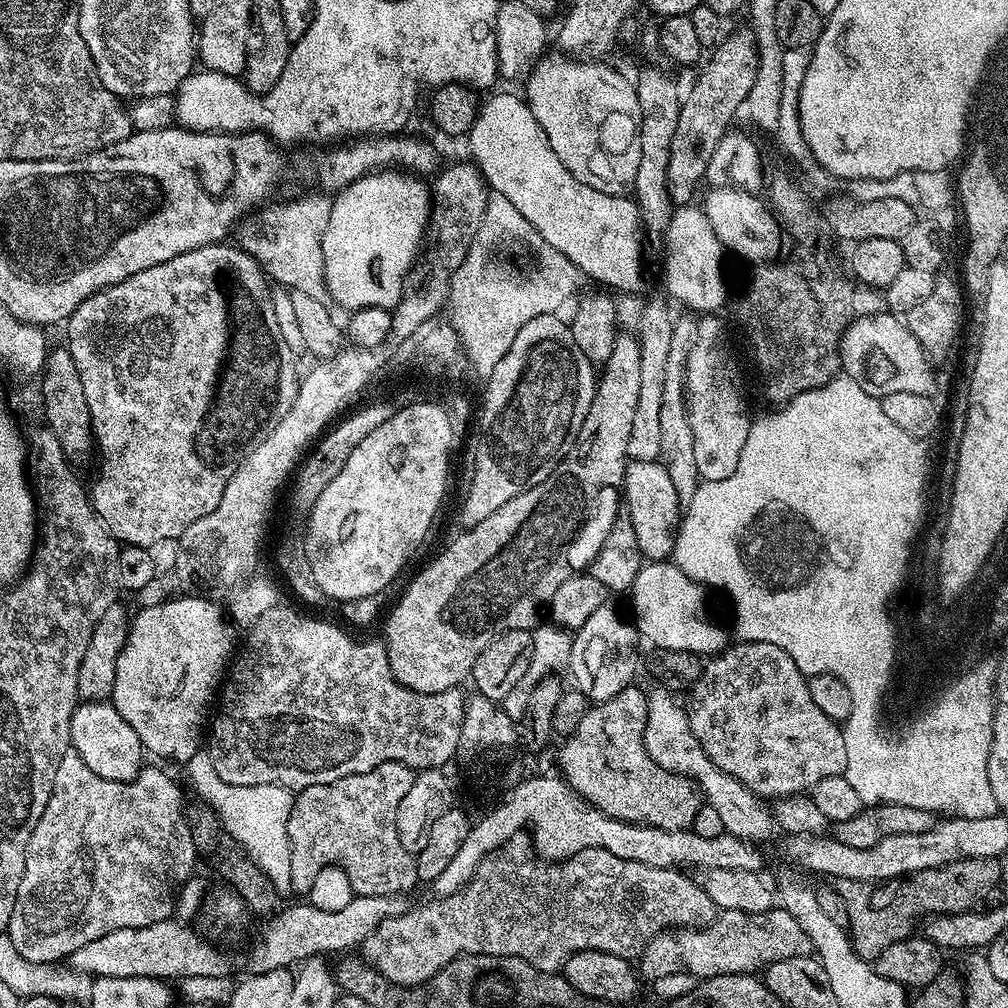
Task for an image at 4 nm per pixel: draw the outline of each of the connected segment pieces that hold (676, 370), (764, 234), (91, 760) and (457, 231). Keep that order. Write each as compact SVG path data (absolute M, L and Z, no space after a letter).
M684 314L672 325L670 334L670 354L666 357L666 383L662 386L662 407L660 408L660 443L659 461L664 465L666 474L670 474L670 482L674 482L674 490L682 502L694 498L695 490L701 484L698 465L694 462L694 434L690 434L690 418L684 397L684 367L688 361L690 350L696 341L697 321L691 315Z
M716 186L713 192L705 194L702 209L709 226L729 253L737 252L751 262L772 262L781 255L782 225L770 211L769 205L761 200L743 188Z
M84 702L77 706L70 722L70 738L71 751L78 753L98 778L110 778L114 782L135 780L141 768L145 767L144 743L111 702Z
M467 162L443 168L435 173L436 181L431 181L430 184L433 195L432 210L426 239L422 245L422 255L406 277L404 295L400 297L396 307L391 309L390 340L393 345L409 337L422 322L437 315L445 307L451 276L466 258L471 239L474 238L483 215L486 214L490 189L488 181L484 179L476 164Z

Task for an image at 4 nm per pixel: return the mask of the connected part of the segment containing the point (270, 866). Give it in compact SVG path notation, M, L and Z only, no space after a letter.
M204 750L194 753L186 762L186 768L189 786L200 795L197 797L203 803L215 810L225 830L239 842L242 850L246 850L248 857L263 870L266 878L274 882L274 890L281 894L291 893L288 819L294 799L293 789L277 784L230 786L230 782L222 782L222 778L218 778L211 755Z

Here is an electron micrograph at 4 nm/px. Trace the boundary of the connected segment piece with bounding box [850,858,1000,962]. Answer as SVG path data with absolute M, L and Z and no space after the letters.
M966 858L916 872L913 876L902 876L899 880L885 880L877 883L868 896L865 908L856 906L853 910L855 925L850 930L852 948L862 959L875 962L886 946L905 940L913 935L912 928L929 916L958 914L977 907L976 899L987 888L995 889L1000 883L1000 862L997 858Z

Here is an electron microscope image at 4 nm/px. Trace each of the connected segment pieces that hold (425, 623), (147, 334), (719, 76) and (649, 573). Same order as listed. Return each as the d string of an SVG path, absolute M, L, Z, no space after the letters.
M624 330L617 331L616 341L614 342L614 350L610 350L610 358L603 366L603 371L599 373L596 381L596 393L590 402L590 410L586 414L586 418L582 422L582 430L576 439L576 445L568 451L566 458L554 470L554 474L550 474L550 478L546 478L546 482L538 482L538 486L534 486L530 490L526 490L522 494L518 494L514 498L510 498L510 502L506 502L506 506L498 506L498 510L494 510L494 514L490 514L490 518L486 518L483 522L478 522L478 526L473 528L464 528L461 531L461 536L456 536L412 581L408 584L408 589L400 596L400 601L392 608L392 613L388 616L388 621L384 624L384 636L382 635L382 643L384 649L388 652L388 661L390 662L390 670L394 677L402 686L406 686L415 692L422 694L438 694L445 692L451 688L460 688L463 685L463 680L467 681L472 674L472 667L478 658L478 654L482 654L482 650L486 650L486 646L490 646L490 642L494 638L498 638L503 632L510 630L522 630L523 628L532 630L536 628L538 619L536 615L540 611L545 611L546 606L551 605L554 594L558 594L558 588L562 586L562 582L566 582L570 575L568 569L568 543L576 536L576 531L584 524L584 515L592 508L592 503L600 496L600 491L603 488L619 489L624 482L624 467L627 466L630 459L628 454L628 443L630 442L630 429L634 422L634 406L638 406L638 389L642 383L642 370L640 369L640 341L635 335L632 336Z
M228 242L207 244L186 254L178 254L170 262L150 266L108 288L101 288L93 296L86 297L66 321L66 347L76 362L90 410L98 456L100 452L100 469L96 472L96 481L90 484L90 499L94 510L100 515L100 521L107 526L108 533L121 545L137 544L151 549L152 544L160 544L163 540L179 541L186 526L198 522L198 518L210 514L210 510L214 510L214 506L222 502L222 490L226 490L226 482L230 482L234 467L232 443L241 440L247 446L255 445L268 435L275 424L286 418L296 397L298 360L292 356L278 328L271 302L269 277L264 275L264 269L254 257L243 252L239 246L232 245L231 248L230 245Z
M744 26L728 33L715 45L707 57L696 82L681 101L679 117L671 136L670 166L668 167L668 197L675 207L693 201L696 184L707 175L710 157L718 142L728 131L730 120L737 117L742 102L757 78L757 42L751 27Z
M653 560L645 563L640 570L638 589L640 588L640 624L638 632L653 644L653 649L666 652L692 652L701 658L711 658L729 647L730 636L723 632L714 621L708 617L708 600L704 597L706 588L698 581L692 581L673 562L668 560Z

